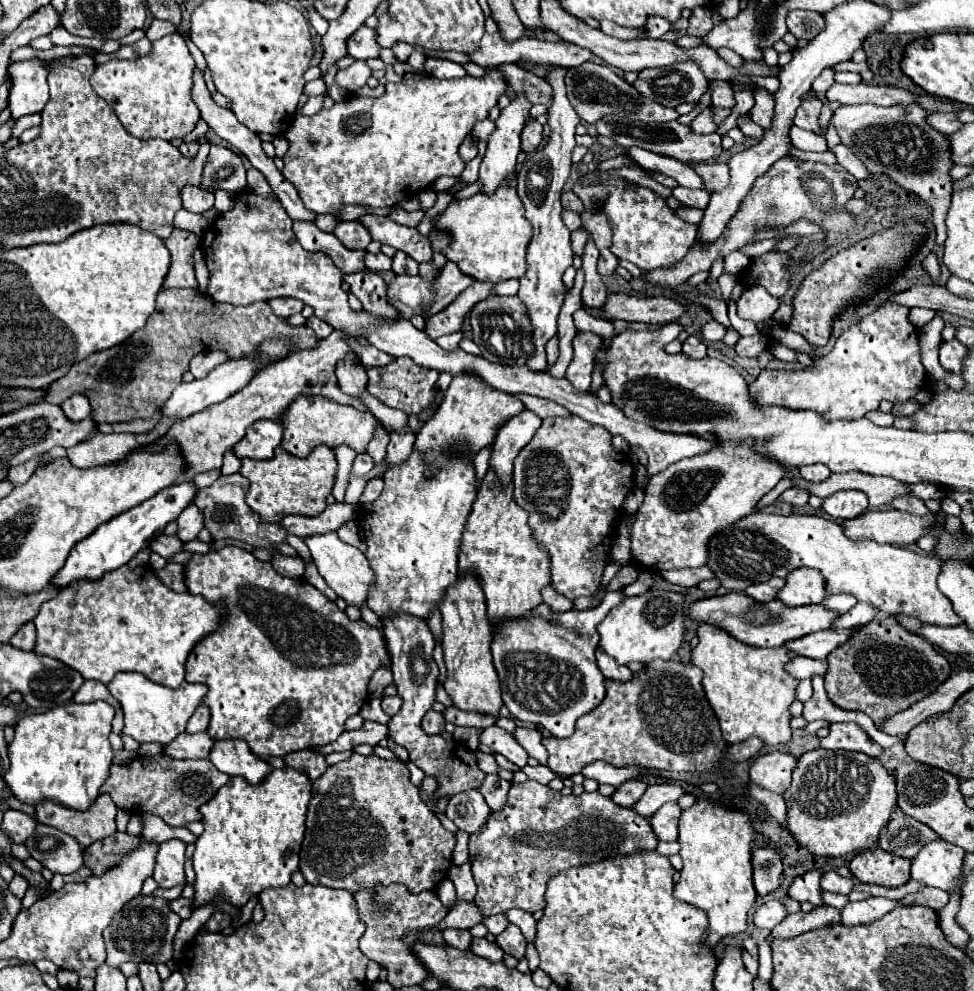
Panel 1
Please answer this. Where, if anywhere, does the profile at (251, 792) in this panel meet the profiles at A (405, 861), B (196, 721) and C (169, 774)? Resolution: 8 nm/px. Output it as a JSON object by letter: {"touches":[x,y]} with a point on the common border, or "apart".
{"A":{"touches":[304,825]},"B":"apart","C":{"touches":[210,798]}}

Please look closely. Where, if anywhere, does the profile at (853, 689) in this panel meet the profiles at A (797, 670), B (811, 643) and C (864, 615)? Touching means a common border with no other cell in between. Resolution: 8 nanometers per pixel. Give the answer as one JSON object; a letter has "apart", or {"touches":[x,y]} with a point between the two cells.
{"A":{"touches":[826,667]},"B":{"touches":[841,644]},"C":{"touches":[868,622]}}

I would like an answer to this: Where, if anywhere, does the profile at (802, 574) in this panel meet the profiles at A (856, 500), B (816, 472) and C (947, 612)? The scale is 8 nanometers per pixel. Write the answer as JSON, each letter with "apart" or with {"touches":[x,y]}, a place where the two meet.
{"A":"apart","B":"apart","C":{"touches":[814,569]}}

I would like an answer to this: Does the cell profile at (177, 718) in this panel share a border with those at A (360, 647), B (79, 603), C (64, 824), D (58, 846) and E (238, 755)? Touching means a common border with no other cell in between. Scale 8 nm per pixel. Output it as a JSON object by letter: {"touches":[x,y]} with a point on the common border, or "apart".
{"A":{"touches":[202,683]},"B":{"touches":[147,678]},"C":"apart","D":"apart","E":"apart"}

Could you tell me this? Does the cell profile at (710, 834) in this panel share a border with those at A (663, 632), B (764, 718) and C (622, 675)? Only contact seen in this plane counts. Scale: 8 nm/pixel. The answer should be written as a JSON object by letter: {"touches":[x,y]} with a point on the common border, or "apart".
{"A":"apart","B":"apart","C":"apart"}

